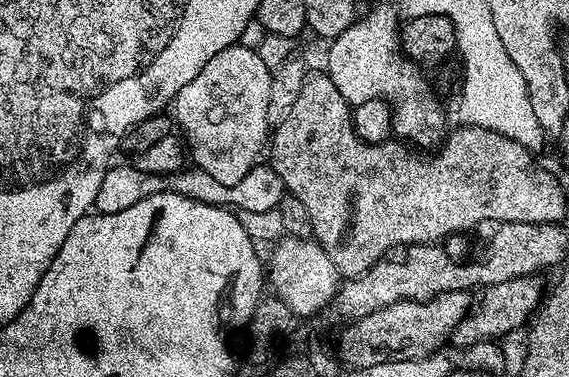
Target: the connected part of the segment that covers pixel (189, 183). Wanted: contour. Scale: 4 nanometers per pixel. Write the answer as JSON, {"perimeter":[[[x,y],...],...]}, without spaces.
{"perimeter":[[[259,162],[251,168],[245,177],[241,178],[233,187],[227,187],[217,178],[210,176],[205,170],[194,166],[184,167],[169,175],[157,175],[152,172],[141,171],[138,165],[118,164],[107,169],[105,178],[101,180],[100,189],[97,190],[95,207],[97,214],[115,214],[141,202],[142,198],[153,194],[169,192],[181,194],[182,197],[193,201],[204,202],[205,205],[221,205],[236,208],[238,211],[249,213],[264,213],[265,210],[277,208],[282,196],[287,192],[280,175],[269,164]]]}

